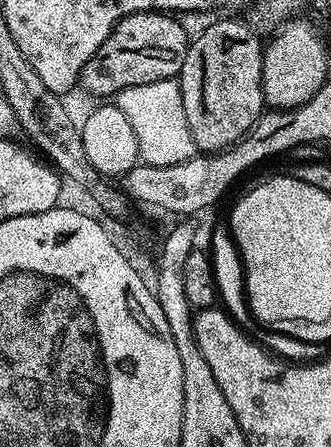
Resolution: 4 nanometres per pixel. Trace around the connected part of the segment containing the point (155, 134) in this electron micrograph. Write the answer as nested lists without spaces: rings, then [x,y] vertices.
[[[177,80],[156,83],[140,83],[140,87],[124,87],[115,93],[112,103],[124,111],[129,126],[136,133],[138,155],[143,165],[171,165],[184,163],[195,156],[192,133],[188,131],[188,119],[184,115],[184,99],[180,95]]]

